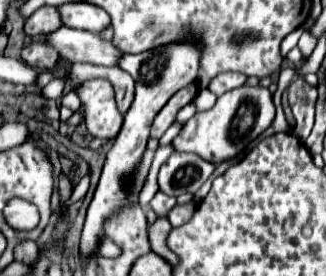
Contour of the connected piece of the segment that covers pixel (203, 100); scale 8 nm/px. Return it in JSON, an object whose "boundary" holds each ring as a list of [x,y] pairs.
{"boundary":[[[200,89],[193,100],[197,112],[210,109],[216,103],[216,95],[208,89]]]}

